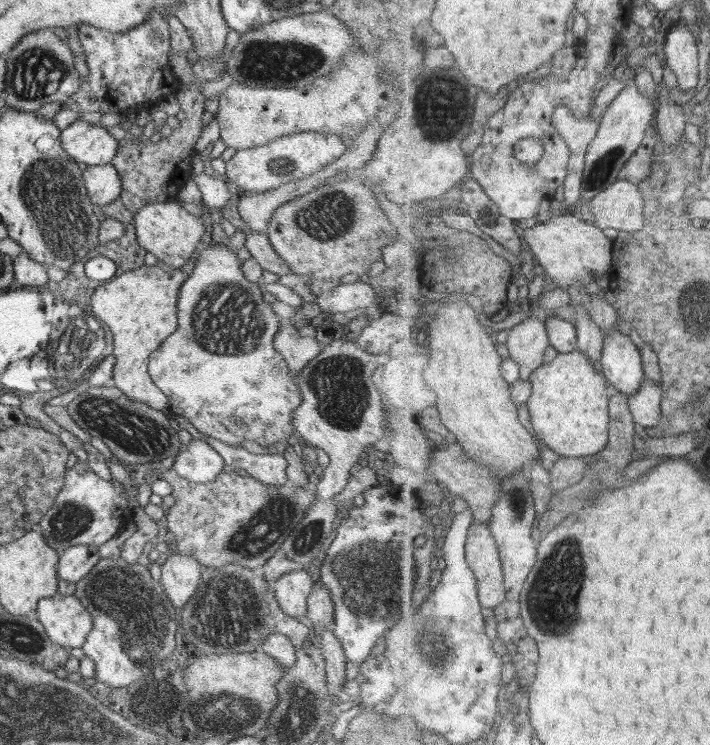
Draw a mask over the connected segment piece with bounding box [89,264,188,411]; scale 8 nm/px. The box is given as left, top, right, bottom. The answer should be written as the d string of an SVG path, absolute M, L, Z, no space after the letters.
M142 265L101 282L91 295L91 312L113 334L115 365L113 386L130 398L162 411L167 397L154 385L147 371L152 352L159 348L177 324L177 294L188 273L180 269L170 272L157 266Z

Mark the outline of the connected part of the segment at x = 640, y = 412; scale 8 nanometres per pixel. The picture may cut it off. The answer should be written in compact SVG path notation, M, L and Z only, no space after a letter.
M648 376L644 388L638 394L631 396L631 410L634 412L637 423L644 427L660 425L664 416L665 390L654 378Z

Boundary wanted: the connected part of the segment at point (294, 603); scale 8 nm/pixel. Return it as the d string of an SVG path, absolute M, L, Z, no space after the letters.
M306 569L281 574L272 582L273 595L280 608L289 617L304 621L307 613L307 596L312 592L314 582Z

